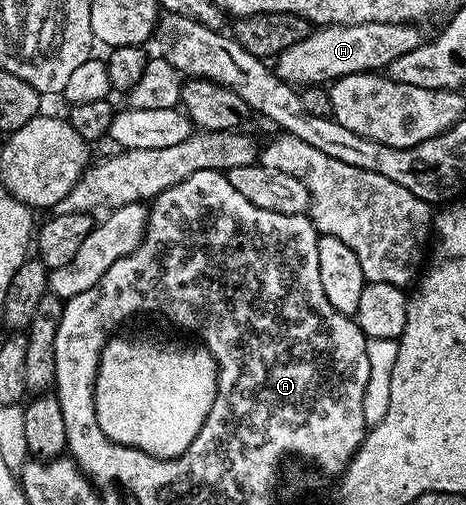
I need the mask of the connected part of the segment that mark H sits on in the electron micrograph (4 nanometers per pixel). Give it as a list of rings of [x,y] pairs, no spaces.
[[[357,22],[329,24],[316,27],[301,42],[293,42],[289,50],[274,57],[273,71],[292,86],[327,86],[349,74],[379,72],[397,62],[401,54],[417,50],[425,42],[425,35],[414,23]]]

